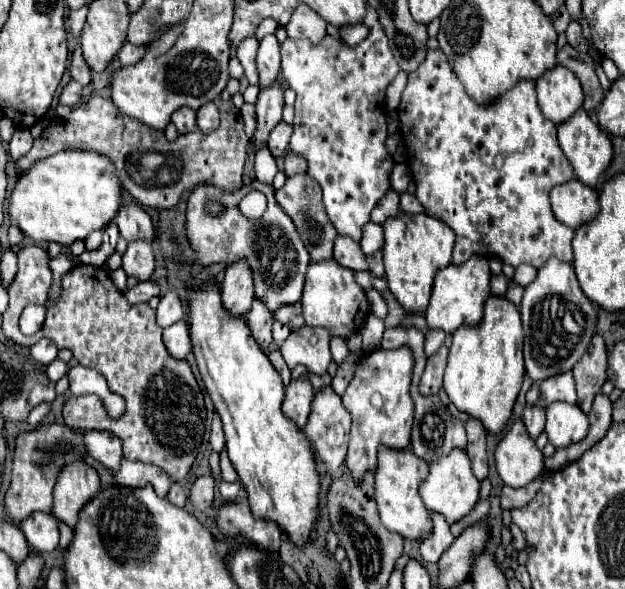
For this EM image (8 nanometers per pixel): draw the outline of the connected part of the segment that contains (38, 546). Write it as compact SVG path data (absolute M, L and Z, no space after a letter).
M34 512L22 522L22 532L30 548L38 552L52 552L58 546L58 524L52 514Z

